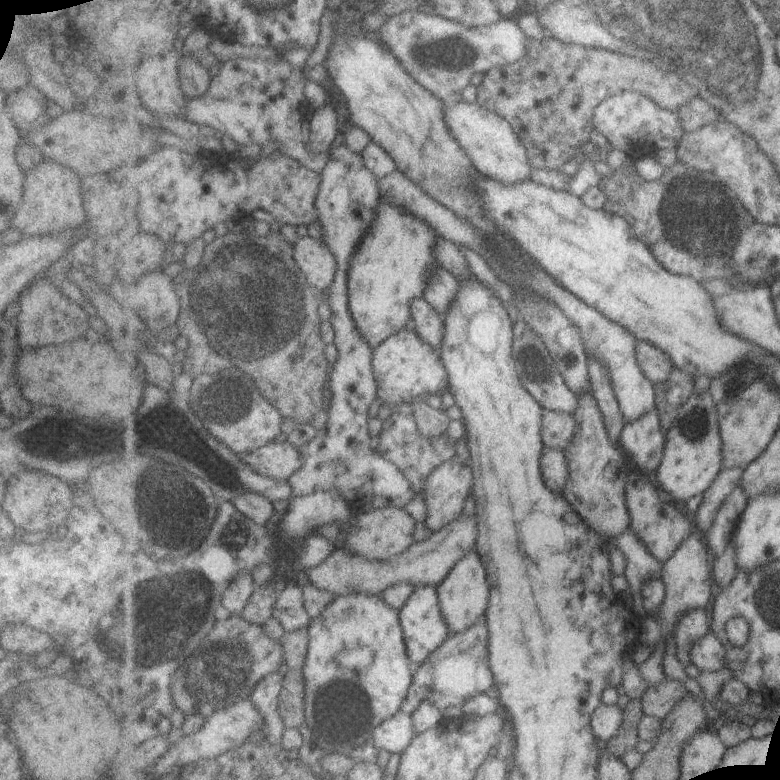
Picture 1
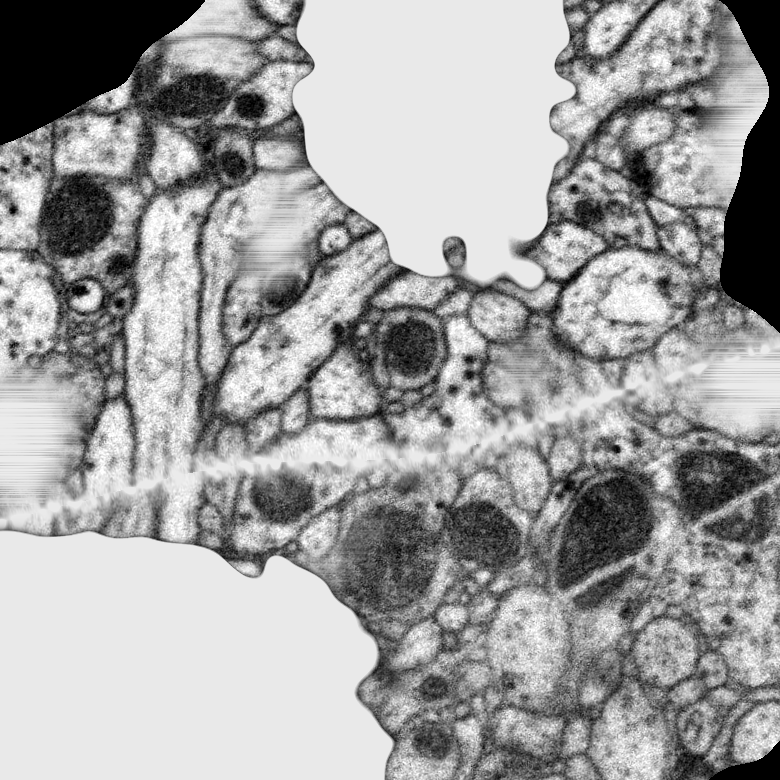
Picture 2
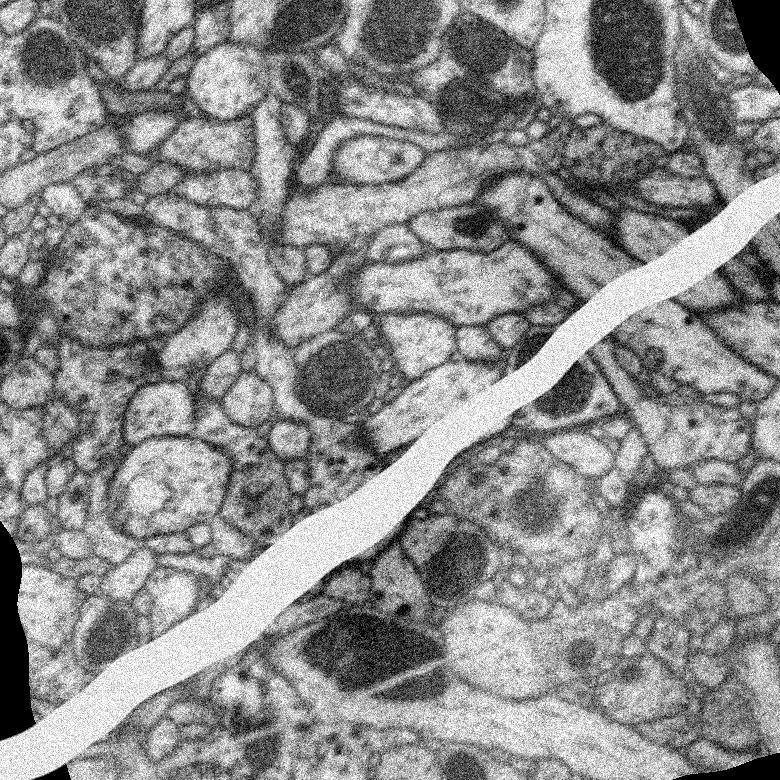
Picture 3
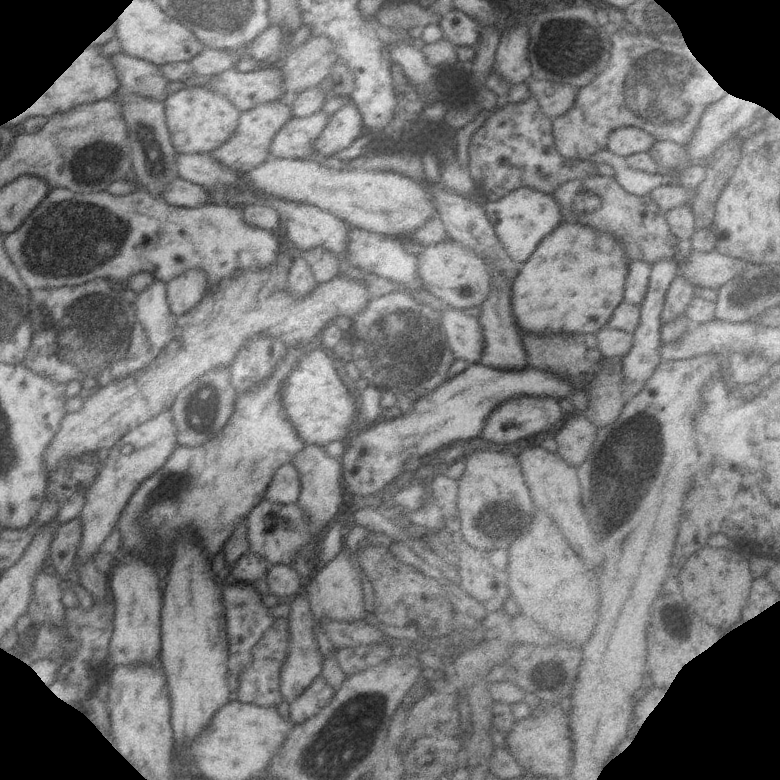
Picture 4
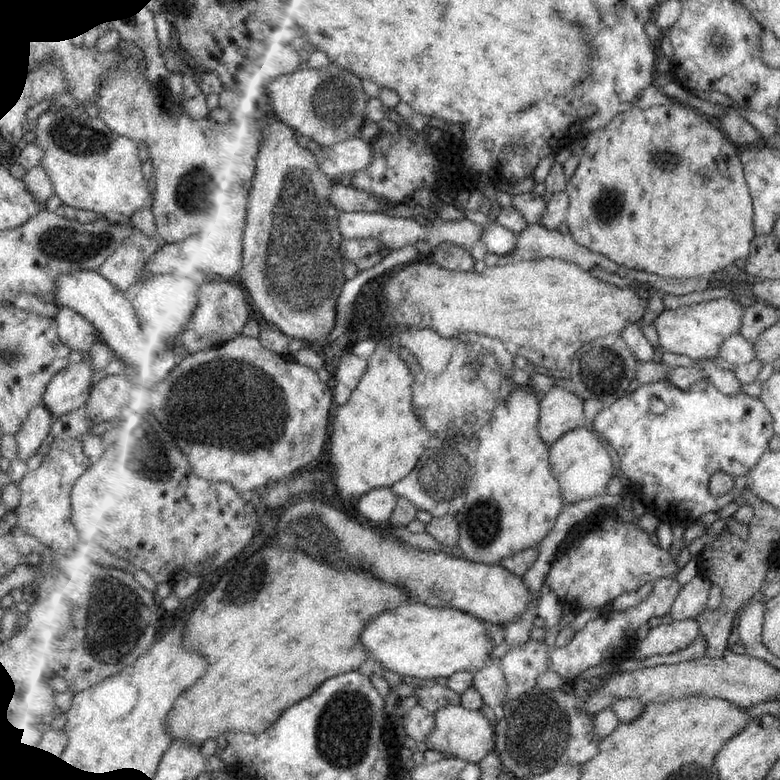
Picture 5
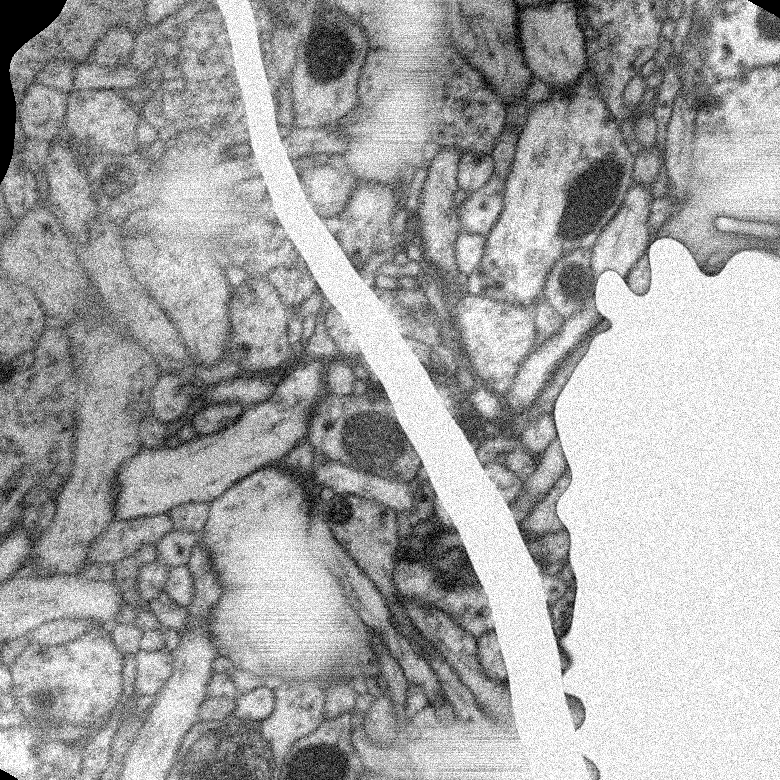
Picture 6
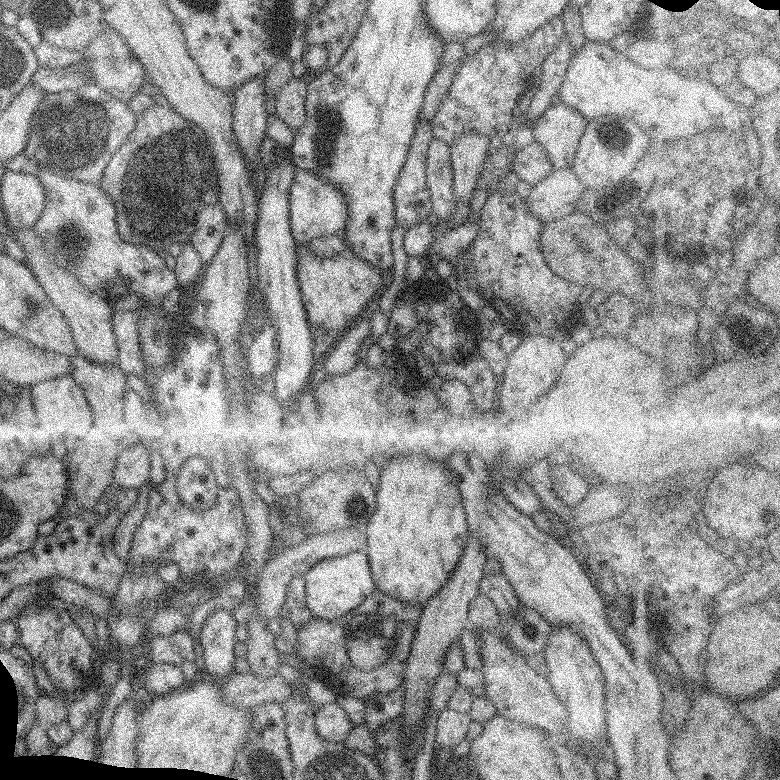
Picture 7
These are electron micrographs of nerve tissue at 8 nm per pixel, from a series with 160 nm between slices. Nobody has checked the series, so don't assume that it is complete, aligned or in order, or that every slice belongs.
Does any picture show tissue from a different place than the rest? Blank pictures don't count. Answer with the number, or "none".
5

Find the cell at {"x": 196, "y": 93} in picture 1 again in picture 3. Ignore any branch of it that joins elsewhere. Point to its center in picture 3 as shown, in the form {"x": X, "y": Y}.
{"x": 708, "y": 470}

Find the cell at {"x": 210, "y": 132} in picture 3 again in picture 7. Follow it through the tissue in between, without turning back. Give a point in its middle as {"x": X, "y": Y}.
{"x": 102, "y": 388}

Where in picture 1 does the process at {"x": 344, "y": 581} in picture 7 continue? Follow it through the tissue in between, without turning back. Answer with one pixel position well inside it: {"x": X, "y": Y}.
{"x": 425, "y": 629}

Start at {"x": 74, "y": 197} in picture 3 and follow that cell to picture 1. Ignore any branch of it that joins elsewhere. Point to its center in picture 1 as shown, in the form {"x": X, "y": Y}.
{"x": 710, "y": 655}

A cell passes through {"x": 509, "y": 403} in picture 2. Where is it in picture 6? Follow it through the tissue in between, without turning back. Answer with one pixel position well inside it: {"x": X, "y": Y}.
{"x": 393, "y": 495}

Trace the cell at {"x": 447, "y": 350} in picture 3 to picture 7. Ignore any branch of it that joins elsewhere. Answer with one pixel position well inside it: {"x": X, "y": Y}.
{"x": 333, "y": 291}

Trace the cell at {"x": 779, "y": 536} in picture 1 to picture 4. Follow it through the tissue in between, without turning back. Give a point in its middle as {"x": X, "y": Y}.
{"x": 148, "y": 32}

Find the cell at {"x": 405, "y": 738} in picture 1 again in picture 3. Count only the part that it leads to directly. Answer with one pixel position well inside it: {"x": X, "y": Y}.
{"x": 71, "y": 509}

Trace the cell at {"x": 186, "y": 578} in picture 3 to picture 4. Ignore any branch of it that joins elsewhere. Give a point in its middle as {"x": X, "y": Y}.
{"x": 678, "y": 292}

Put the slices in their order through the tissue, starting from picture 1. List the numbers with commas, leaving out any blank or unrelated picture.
1, 2, 3, 4, 6, 7

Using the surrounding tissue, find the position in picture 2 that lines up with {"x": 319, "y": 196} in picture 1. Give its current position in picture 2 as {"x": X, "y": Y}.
{"x": 262, "y": 542}

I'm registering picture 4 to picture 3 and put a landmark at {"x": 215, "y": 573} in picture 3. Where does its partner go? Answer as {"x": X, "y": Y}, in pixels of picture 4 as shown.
{"x": 645, "y": 350}

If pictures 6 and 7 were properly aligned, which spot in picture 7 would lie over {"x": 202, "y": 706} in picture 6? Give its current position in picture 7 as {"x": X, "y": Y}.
{"x": 388, "y": 750}

